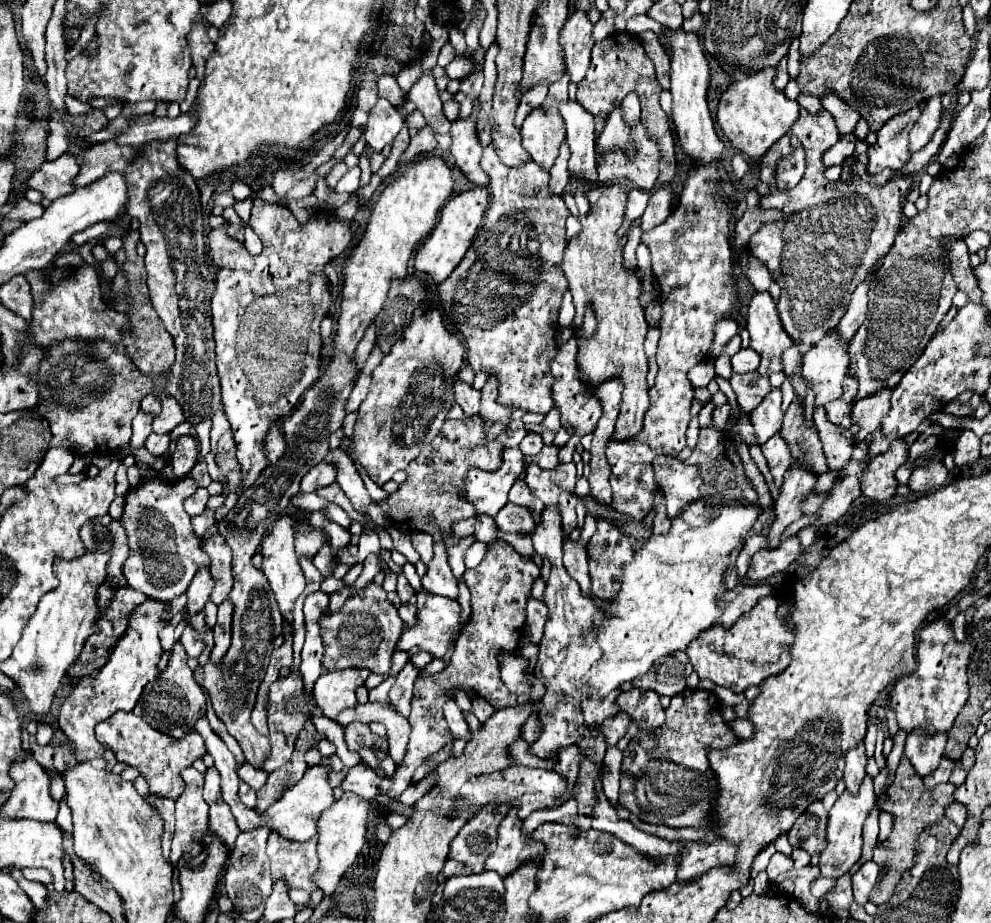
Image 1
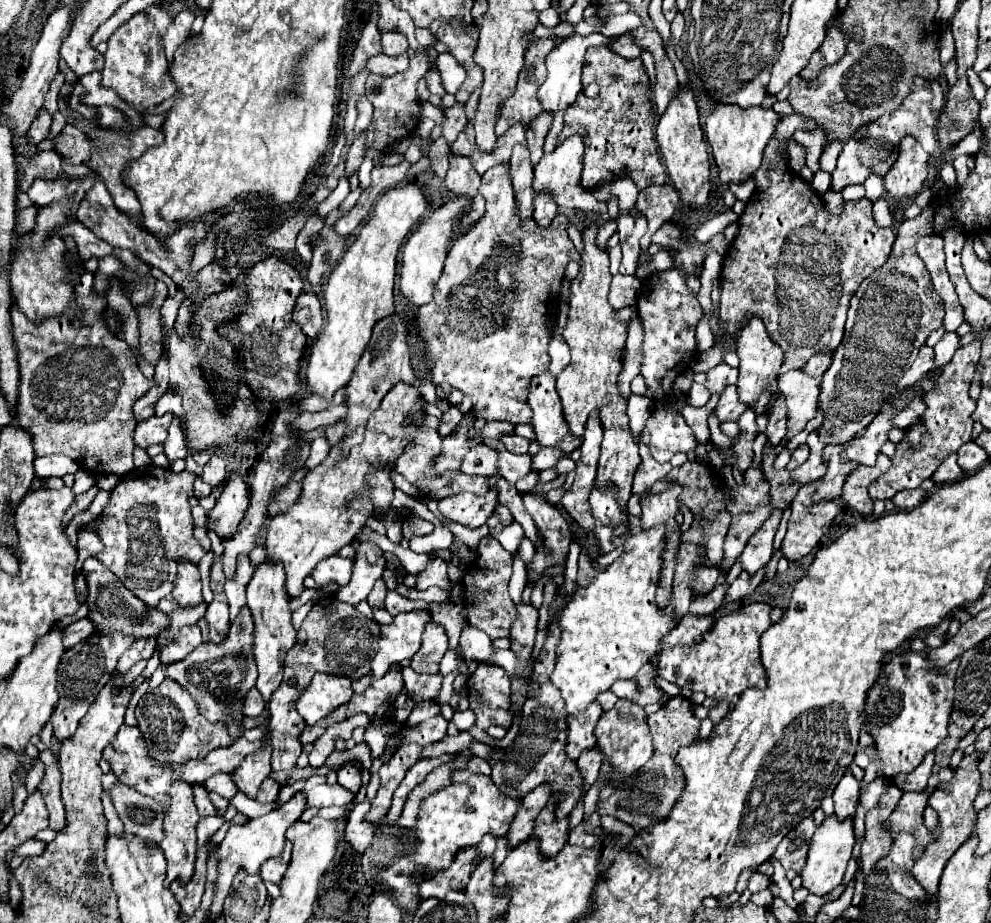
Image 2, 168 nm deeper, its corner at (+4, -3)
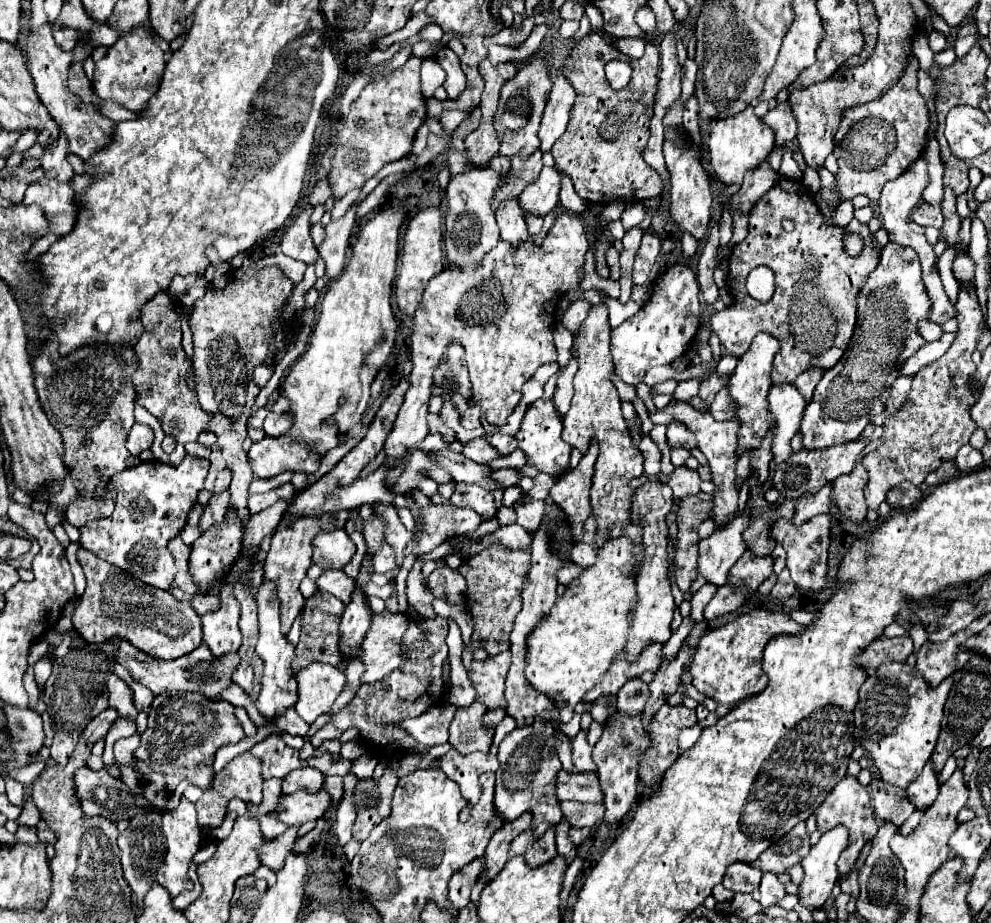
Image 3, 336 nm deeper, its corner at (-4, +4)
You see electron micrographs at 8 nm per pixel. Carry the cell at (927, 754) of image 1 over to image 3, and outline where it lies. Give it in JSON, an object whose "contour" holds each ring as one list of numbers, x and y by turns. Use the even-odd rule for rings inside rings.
{"contour":[[928,761,920,777,908,785,906,795,918,811,932,805,932,801,938,797,938,781,936,781,936,773,932,771,932,761]]}

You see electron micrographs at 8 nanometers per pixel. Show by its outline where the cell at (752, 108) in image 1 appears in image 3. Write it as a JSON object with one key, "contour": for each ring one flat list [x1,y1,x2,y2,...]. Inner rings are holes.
{"contour":[[750,105,732,117,710,123,710,139,708,139,710,163,716,179,726,187,734,183,742,185,744,173,760,165,772,153,772,149,774,149,774,131,754,115,754,107]]}

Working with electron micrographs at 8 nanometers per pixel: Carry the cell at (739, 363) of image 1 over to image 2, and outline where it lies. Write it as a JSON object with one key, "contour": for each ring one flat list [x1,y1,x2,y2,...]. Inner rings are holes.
{"contour":[[718,364,712,370,708,370,708,380,706,380,706,388,710,392,722,392,726,386,736,384,738,378,738,370,728,366,728,364]]}

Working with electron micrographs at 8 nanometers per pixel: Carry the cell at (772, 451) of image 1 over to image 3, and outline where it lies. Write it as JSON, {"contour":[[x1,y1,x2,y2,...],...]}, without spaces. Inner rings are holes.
{"contour":[[746,509,742,515,734,515,722,529,712,533,708,539,700,541,700,557,698,557,698,573,712,585,726,585,728,571,746,551,742,541,742,531,748,517]]}

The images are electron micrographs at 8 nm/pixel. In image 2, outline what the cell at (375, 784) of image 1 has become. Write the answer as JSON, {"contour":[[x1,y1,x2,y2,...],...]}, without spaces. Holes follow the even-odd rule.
{"contour":[[325,783,322,786,316,786,314,790,308,792,306,806,318,806,318,808,343,806,352,802,355,797,356,795,338,783,333,785]]}

